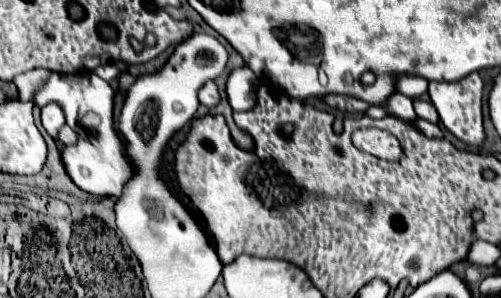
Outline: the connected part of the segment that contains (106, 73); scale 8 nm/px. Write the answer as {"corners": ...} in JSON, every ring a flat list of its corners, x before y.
{"corners":[[108,63,108,65,96,67,96,69,94,69,94,73,96,73,98,77,102,77,104,81,112,81,112,79,116,79,116,77,120,75,120,69,118,69,118,65,116,65,116,63]]}

